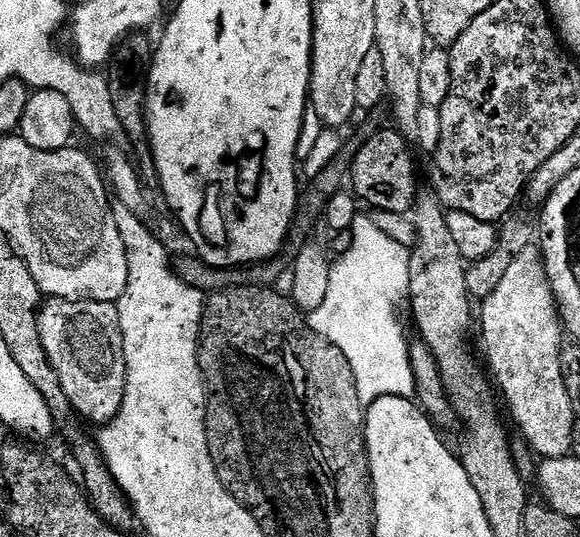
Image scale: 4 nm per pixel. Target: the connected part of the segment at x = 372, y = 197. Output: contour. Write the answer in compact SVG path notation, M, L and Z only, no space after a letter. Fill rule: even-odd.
M398 129L379 130L368 142L364 141L355 152L349 171L349 186L356 199L368 202L368 207L407 214L412 209L417 185L411 171L411 154L407 151L408 139Z

